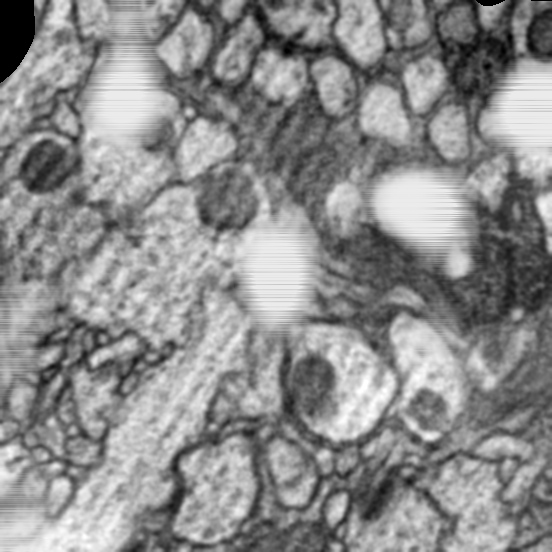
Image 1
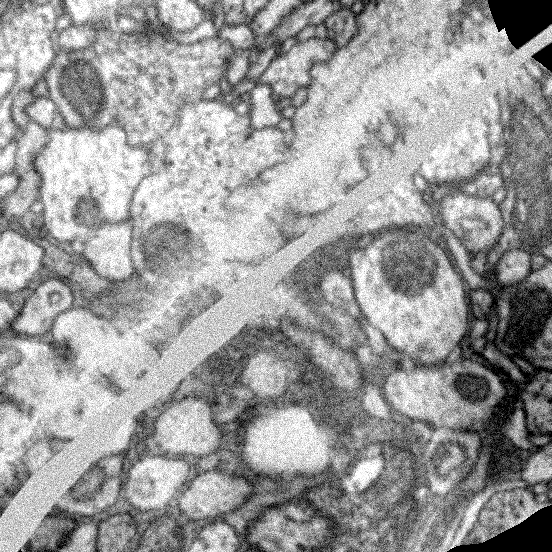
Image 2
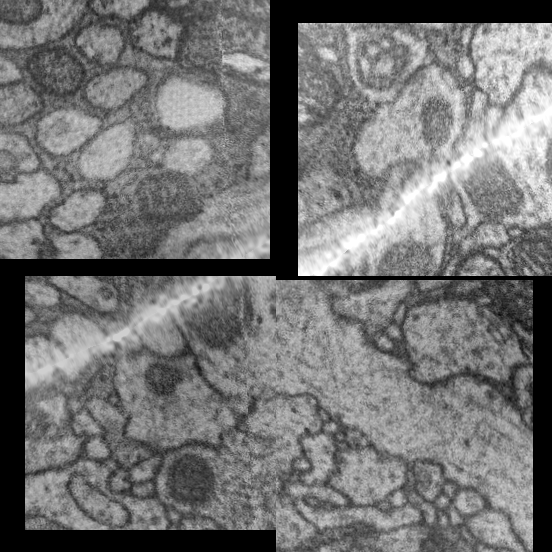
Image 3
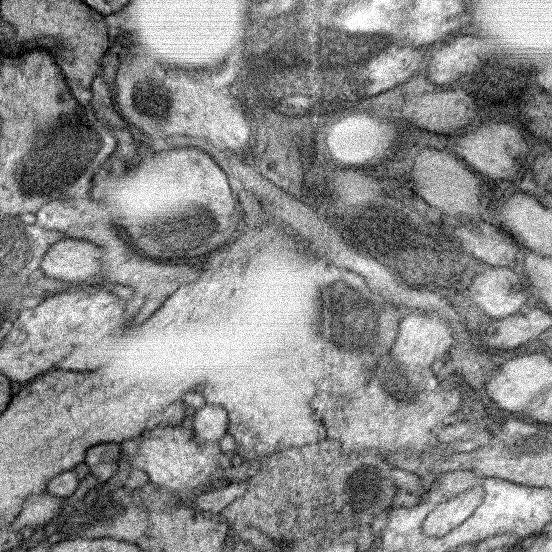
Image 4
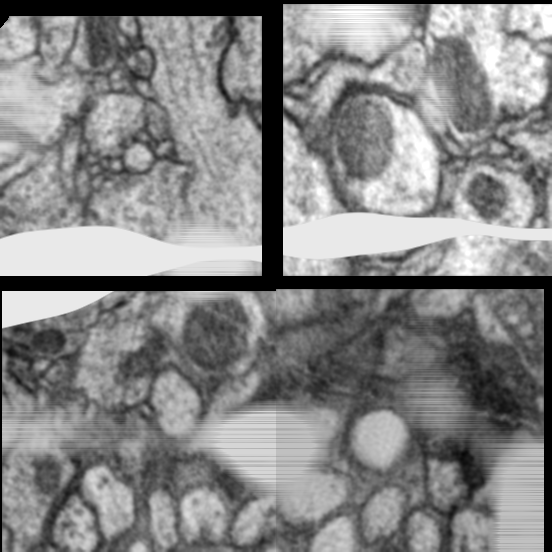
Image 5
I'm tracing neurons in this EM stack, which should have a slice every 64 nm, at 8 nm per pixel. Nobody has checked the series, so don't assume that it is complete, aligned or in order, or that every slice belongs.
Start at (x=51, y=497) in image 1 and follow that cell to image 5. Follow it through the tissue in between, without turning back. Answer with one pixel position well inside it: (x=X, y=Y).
(x=127, y=25)

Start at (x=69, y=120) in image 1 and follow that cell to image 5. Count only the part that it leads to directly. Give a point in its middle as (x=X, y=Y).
(x=39, y=363)

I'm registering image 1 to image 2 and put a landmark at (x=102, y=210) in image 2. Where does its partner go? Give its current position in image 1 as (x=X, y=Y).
(x=163, y=155)

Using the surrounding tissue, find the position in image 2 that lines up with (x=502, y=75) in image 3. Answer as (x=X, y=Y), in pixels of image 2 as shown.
(x=551, y=392)

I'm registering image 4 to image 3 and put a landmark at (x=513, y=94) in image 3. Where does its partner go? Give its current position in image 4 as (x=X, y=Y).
(x=64, y=77)

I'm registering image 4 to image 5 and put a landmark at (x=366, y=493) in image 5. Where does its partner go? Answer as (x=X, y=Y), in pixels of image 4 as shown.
(x=431, y=137)

